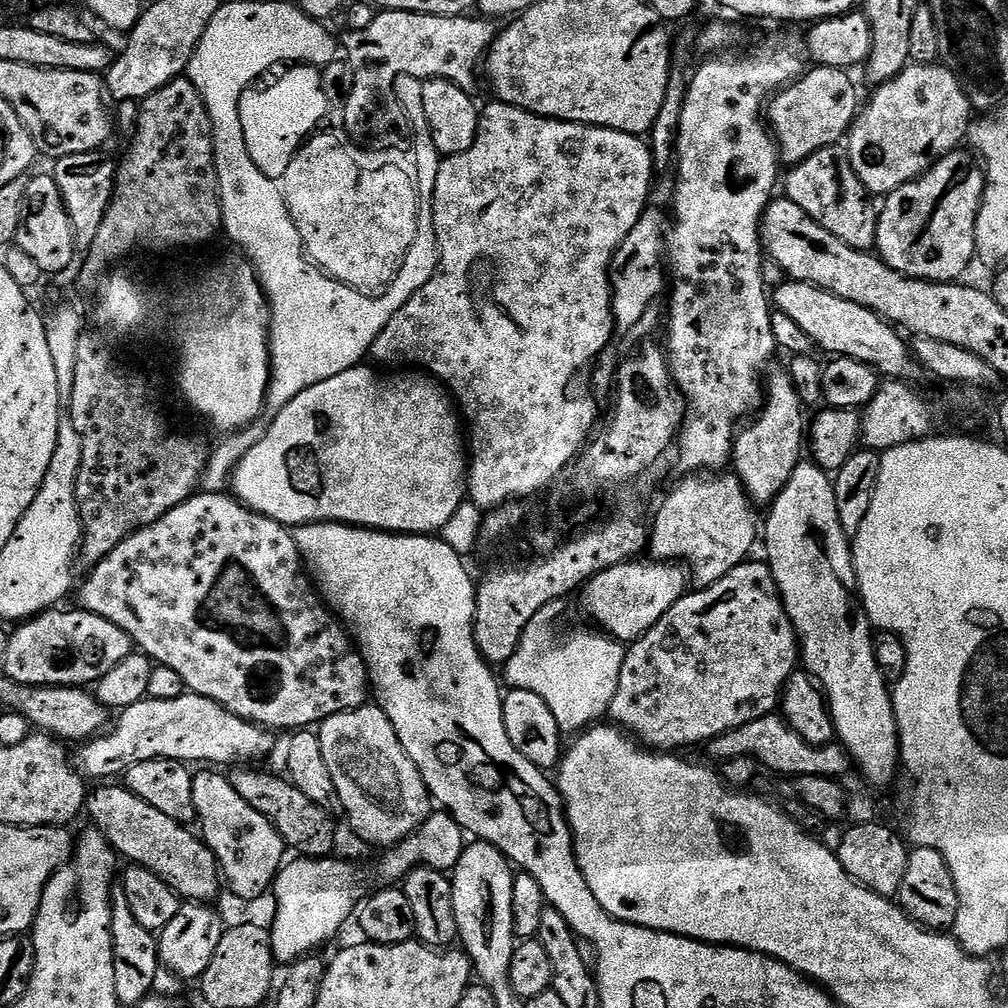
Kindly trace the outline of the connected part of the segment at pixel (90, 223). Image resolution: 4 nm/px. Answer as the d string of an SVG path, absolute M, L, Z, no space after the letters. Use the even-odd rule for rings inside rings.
M97 150L86 154L70 154L55 161L56 169L50 175L56 179L62 202L70 214L77 249L87 250L92 247L98 230L106 218L106 210L112 205L112 196L116 193L117 161L107 156L107 151Z

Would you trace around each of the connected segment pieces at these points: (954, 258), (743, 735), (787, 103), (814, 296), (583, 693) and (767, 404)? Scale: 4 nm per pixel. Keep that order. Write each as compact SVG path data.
M957 150L951 152L949 156L943 156L937 164L933 164L923 176L912 180L908 184L903 184L898 190L888 193L886 199L883 201L882 207L878 212L878 219L876 221L876 247L875 251L878 253L880 259L885 260L887 264L896 272L901 272L903 276L907 276L914 280L930 280L937 284L947 284L949 282L956 282L961 279L960 275L968 268L968 263L974 260L976 256L976 218L980 203L984 197L984 170L981 161L977 159L971 151Z
M773 714L763 716L754 722L746 722L746 726L738 726L732 732L715 736L708 741L706 751L716 759L716 762L733 760L734 758L754 758L765 769L777 772L780 776L830 776L844 778L848 771L853 771L854 765L848 749L839 742L814 746L788 725L783 715Z
M812 66L800 79L771 97L766 120L785 165L801 164L818 150L839 145L847 137L862 104L856 97L856 84L848 76L851 75L843 68Z
M785 279L783 283L777 286L776 292L774 288L770 296L775 311L786 314L800 329L806 330L806 334L812 339L812 343L817 349L832 352L828 354L833 357L849 356L858 362L866 362L884 378L908 378L908 375L911 374L912 368L914 369L914 357L909 341L907 339L904 341L899 336L901 333L887 320L880 317L877 312L871 312L866 306L858 306L858 302L846 302L846 298L838 298L818 286L804 284L801 280Z
M549 606L538 610L538 614L530 618L530 626L526 626L514 658L510 658L510 662L503 665L502 672L508 679L509 689L530 690L530 694L538 694L538 698L542 698L542 702L550 706L550 714L554 714L554 722L558 722L561 733L579 734L603 721L600 720L603 716L605 719L609 715L614 694L618 694L618 678L622 674L626 648L621 641L591 627L576 628L556 640L556 610L555 607Z
M787 371L776 372L769 380L767 377L766 395L762 407L755 413L756 421L753 424L745 423L737 431L730 461L734 475L744 483L753 505L771 505L786 486L790 474L802 463L800 448L802 452L806 444L804 412L805 405L801 404L798 390Z

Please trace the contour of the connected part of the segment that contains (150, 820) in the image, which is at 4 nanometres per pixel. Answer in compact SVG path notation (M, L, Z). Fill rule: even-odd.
M100 786L97 792L93 791L89 795L86 801L86 812L87 815L92 815L92 820L97 829L103 832L104 836L107 838L109 844L112 845L113 850L118 853L121 857L125 856L125 861L131 862L133 864L140 864L146 870L150 870L154 874L158 874L158 878L162 878L162 882L166 882L166 886L170 886L176 891L176 895L180 897L181 901L184 902L212 902L212 899L219 894L220 888L222 892L222 873L216 863L216 855L208 849L208 845L204 843L203 839L195 831L189 830L185 825L174 822L174 818L166 818L166 814L162 814L162 810L154 810L154 806L150 806L150 802L142 802L142 798L138 798L127 788L127 786L119 786L120 788L104 788L108 786Z

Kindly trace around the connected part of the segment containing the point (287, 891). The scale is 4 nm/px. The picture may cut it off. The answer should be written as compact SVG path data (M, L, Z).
M292 858L281 867L280 873L276 876L276 883L274 885L274 893L276 892L276 921L270 924L270 931L272 933L272 955L276 957L281 965L291 966L296 963L302 956L315 953L320 950L320 947L327 942L331 936L336 936L340 932L340 927L347 922L348 919L353 919L354 913L357 911L358 905L361 903L362 895L360 891L363 890L364 876L360 872L356 872L356 868L352 864L347 864L344 860L336 860L337 858Z

